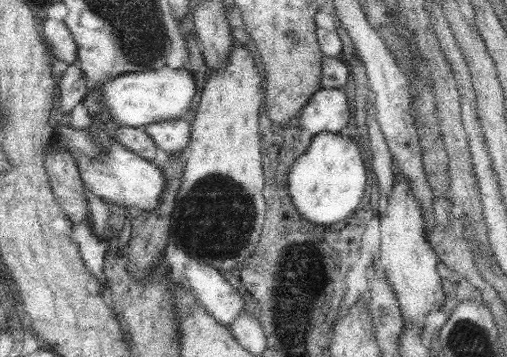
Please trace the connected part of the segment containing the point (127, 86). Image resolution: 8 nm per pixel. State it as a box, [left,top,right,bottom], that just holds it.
[82,66,196,160]

